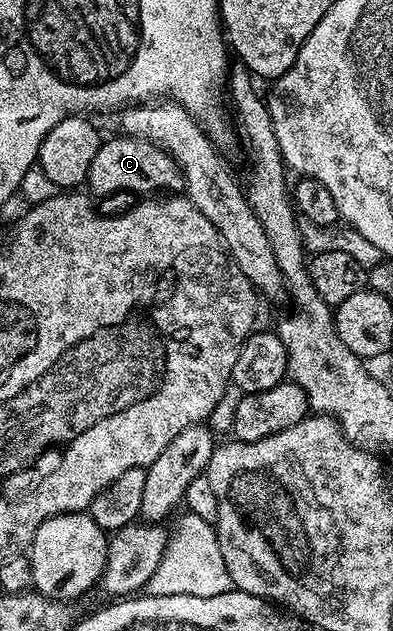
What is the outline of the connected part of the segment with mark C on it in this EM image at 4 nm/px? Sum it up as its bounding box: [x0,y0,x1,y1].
[85,136,183,196]

